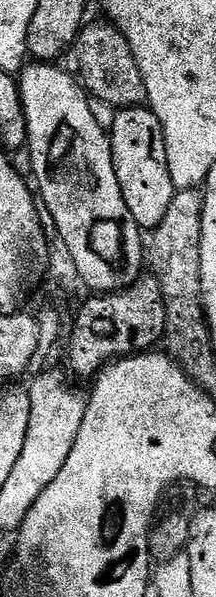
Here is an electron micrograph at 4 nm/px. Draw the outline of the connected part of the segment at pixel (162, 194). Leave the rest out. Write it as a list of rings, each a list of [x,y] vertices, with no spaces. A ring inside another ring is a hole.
[[[146,105],[123,107],[111,123],[108,123],[108,144],[110,161],[120,183],[124,205],[129,217],[139,223],[139,228],[157,228],[164,221],[164,213],[168,213],[168,205],[176,194],[173,181],[166,167],[165,145],[162,138],[162,122]]]

